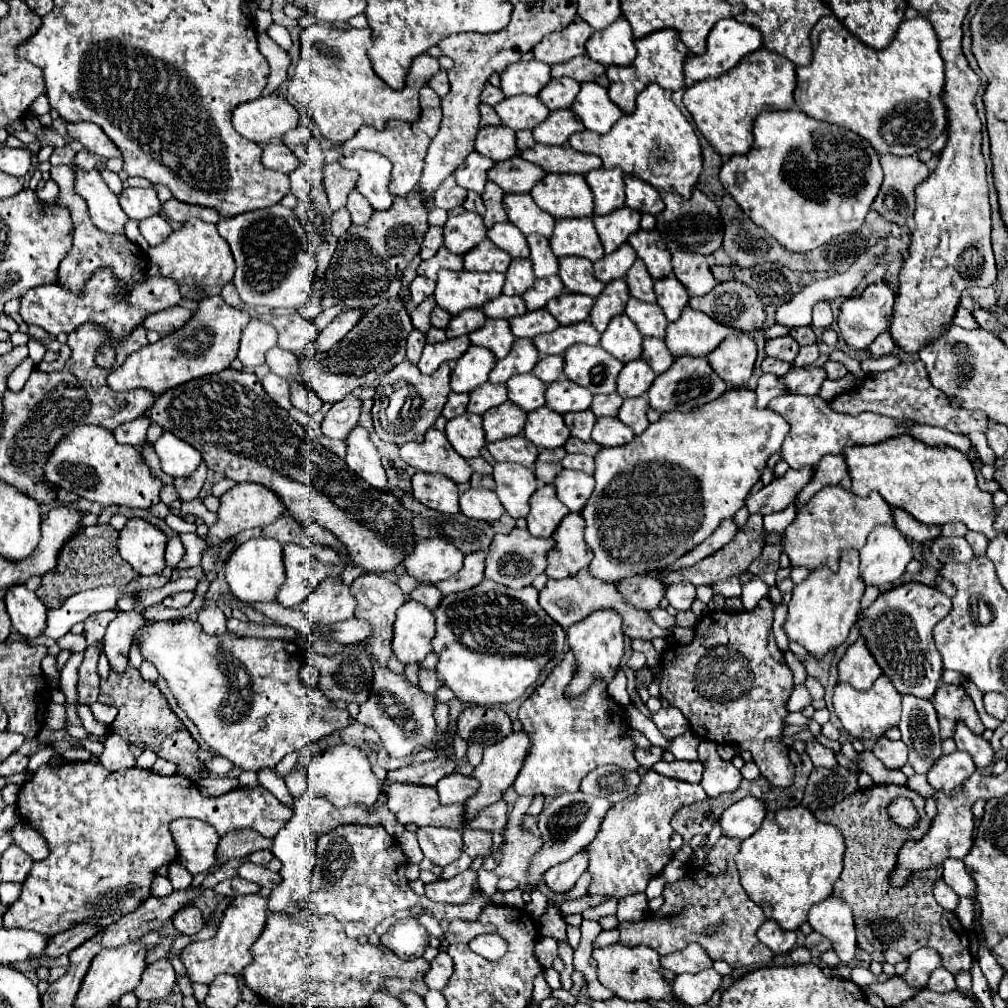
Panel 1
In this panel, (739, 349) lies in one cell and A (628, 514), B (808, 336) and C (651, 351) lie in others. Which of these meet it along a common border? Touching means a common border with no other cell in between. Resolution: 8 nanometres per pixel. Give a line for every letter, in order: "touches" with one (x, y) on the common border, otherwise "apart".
A: touches (735, 386)
B: apart
C: apart

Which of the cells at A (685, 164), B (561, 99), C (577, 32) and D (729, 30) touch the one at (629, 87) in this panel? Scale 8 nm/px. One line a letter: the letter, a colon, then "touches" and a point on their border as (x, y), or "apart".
A: touches (642, 90)
B: apart
C: apart
D: touches (683, 67)

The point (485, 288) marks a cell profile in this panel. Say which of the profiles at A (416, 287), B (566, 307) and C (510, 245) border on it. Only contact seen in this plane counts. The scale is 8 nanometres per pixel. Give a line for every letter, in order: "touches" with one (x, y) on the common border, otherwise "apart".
A: touches (434, 287)
B: apart
C: apart

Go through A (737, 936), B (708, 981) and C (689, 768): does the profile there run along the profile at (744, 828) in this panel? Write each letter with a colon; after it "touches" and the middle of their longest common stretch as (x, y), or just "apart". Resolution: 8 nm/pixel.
A: touches (731, 838)
B: apart
C: apart

